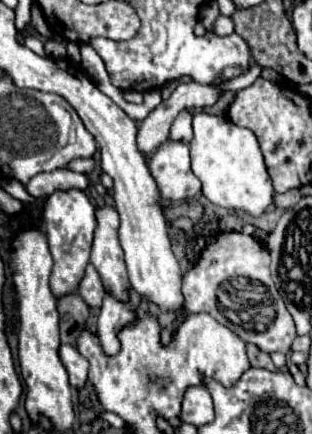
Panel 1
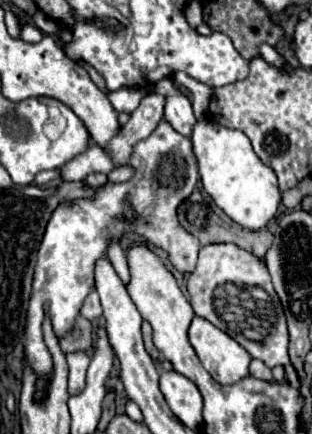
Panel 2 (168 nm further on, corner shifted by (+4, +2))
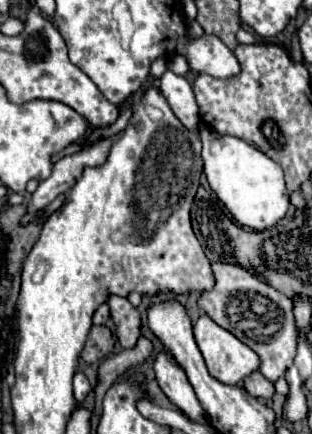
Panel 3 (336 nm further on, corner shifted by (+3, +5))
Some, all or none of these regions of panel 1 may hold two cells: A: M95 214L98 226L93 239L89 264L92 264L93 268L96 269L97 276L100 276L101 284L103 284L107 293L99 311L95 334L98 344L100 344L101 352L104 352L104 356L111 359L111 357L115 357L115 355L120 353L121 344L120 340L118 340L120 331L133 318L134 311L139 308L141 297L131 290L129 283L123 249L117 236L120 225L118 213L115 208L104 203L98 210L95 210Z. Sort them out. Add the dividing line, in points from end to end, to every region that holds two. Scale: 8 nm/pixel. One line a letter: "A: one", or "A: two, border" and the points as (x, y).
A: two, border (132, 291), (130, 293), (130, 301), (126, 303), (114, 299), (107, 294)

